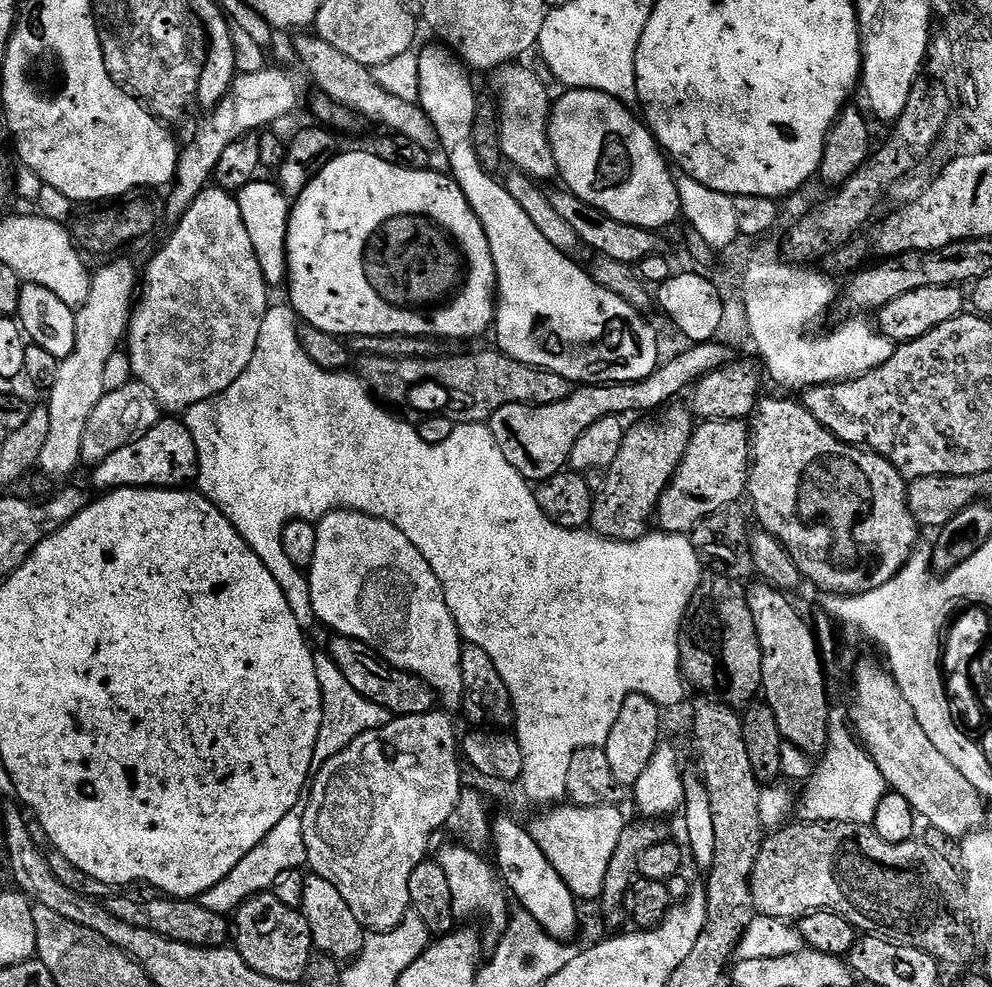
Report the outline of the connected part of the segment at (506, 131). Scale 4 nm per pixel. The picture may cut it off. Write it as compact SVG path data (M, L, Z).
M516 62L508 63L497 68L492 76L500 109L502 154L509 165L512 163L515 171L525 172L537 182L555 181L558 173L548 137L548 120L552 117L554 100L548 97L547 86L530 69L519 66Z

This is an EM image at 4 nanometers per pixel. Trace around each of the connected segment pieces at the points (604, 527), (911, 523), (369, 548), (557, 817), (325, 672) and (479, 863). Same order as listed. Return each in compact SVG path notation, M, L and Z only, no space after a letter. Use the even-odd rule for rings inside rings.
M676 407L663 413L660 424L640 424L625 431L622 450L606 470L605 486L592 501L590 528L596 535L608 540L640 540L648 535L662 494L678 470L694 431L693 413L687 407Z
M768 398L761 399L760 403L756 405L756 411L750 420L750 443L752 446L752 459L750 461L750 467L748 469L748 486L746 489L747 499L752 499L752 508L751 511L754 513L756 511L756 516L760 519L761 524L759 524L763 531L768 532L774 538L778 538L784 544L785 548L788 549L789 552L792 553L794 559L796 559L796 565L800 570L801 577L805 581L808 580L812 584L817 584L818 587L824 591L824 594L831 594L834 596L861 596L862 594L866 594L870 590L878 590L878 586L886 586L892 578L904 566L906 566L909 558L912 556L913 552L915 552L918 548L918 543L916 543L916 539L922 535L922 529L919 524L916 523L916 519L914 518L914 514L910 510L910 506L908 505L908 484L906 483L906 478L903 476L900 471L898 471L895 466L887 460L885 456L879 456L876 452L871 450L865 450L855 444L847 444L846 442L842 442L841 440L837 440L834 434L830 434L827 432L820 423L816 421L814 418L814 414L812 412L807 412L804 409L803 403L797 402L796 404L792 400L768 400Z
M342 511L326 514L316 524L316 533L318 534L318 547L314 549L314 562L312 567L307 569L306 575L309 582L310 596L313 599L314 614L320 623L337 636L353 636L354 639L361 640L393 669L409 672L418 678L422 678L427 682L429 688L436 693L437 701L445 709L459 709L464 702L462 637L458 626L454 622L454 614L450 614L450 606L446 604L446 594L444 593L442 582L438 582L438 574L434 574L434 570L430 570L430 562L426 562L426 558L422 558L418 546L414 546L414 542L410 542L410 538L406 538L406 534L402 534L402 530L398 530L398 526L394 526L382 518L374 518L361 512Z
M568 802L563 806L552 806L530 824L534 842L542 848L542 854L550 858L554 870L570 886L570 890L581 901L599 901L603 893L603 883L610 867L610 858L618 847L618 840L626 825L626 819L619 807L578 808Z
M314 655L314 666L318 674L318 686L322 690L322 706L324 707L322 726L318 730L318 742L312 759L313 765L319 766L330 762L334 754L342 754L342 750L346 750L346 746L350 746L350 742L354 742L362 734L386 726L394 717L382 706L362 698L362 694L358 694L358 690L354 690L354 686L346 682L346 674L338 670L331 656Z
M463 842L455 843L445 843L438 852L438 863L445 871L446 879L450 881L450 894L454 898L454 910L461 921L468 920L471 916L485 916L488 919L489 945L495 946L499 944L500 937L508 928L510 919L509 897L506 895L505 885L502 883L497 869L489 861L488 865L480 857L483 855L477 849L470 848Z

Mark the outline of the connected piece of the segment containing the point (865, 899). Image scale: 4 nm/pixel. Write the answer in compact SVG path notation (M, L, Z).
M807 822L789 823L779 829L775 834L769 835L760 847L760 853L756 859L756 865L752 871L752 906L759 915L787 920L789 922L799 921L810 912L833 912L842 918L849 920L861 933L880 936L882 939L890 940L904 947L916 947L926 954L932 955L941 965L968 964L976 956L976 936L968 925L970 909L968 906L968 894L964 891L964 881L957 865L952 864L944 856L939 856L928 844L919 844L916 838L891 844L886 842L876 833L876 829L866 824L810 824Z

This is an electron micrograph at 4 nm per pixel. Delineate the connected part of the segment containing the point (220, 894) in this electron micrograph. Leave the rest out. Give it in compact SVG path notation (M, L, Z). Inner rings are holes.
M297 810L286 814L286 818L282 818L282 822L278 822L278 826L274 826L274 830L270 830L270 834L266 834L266 838L262 838L262 842L258 842L258 846L254 846L254 850L250 850L250 854L246 854L246 858L242 858L242 862L238 862L238 866L234 866L222 882L218 882L218 886L200 895L198 902L206 910L214 910L214 914L231 917L247 900L271 893L274 882L278 882L281 874L303 869L307 858L304 813Z

